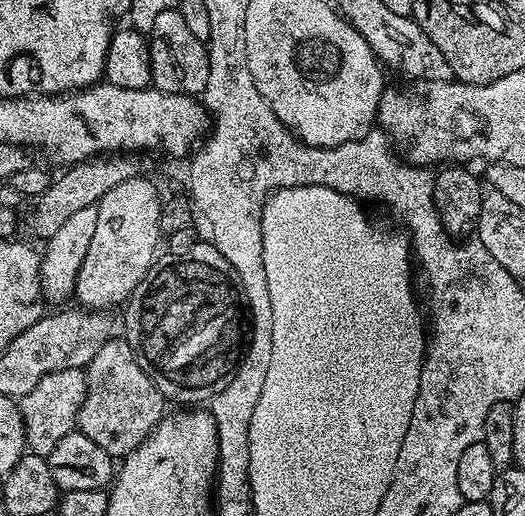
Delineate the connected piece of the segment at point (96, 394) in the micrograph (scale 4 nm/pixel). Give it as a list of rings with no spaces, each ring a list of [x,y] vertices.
[[[109,339],[94,355],[86,367],[88,391],[76,416],[76,429],[86,439],[98,443],[113,459],[123,459],[132,454],[156,429],[156,424],[166,416],[166,398],[140,366],[136,352],[127,340]]]

